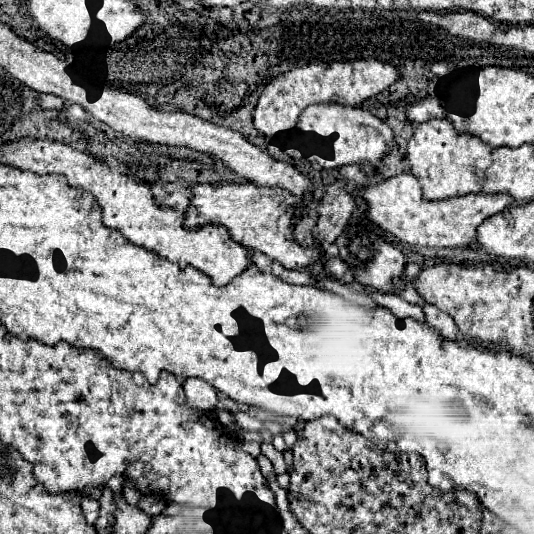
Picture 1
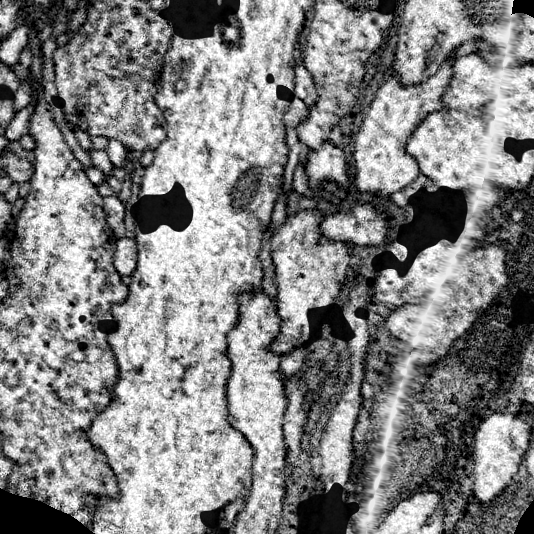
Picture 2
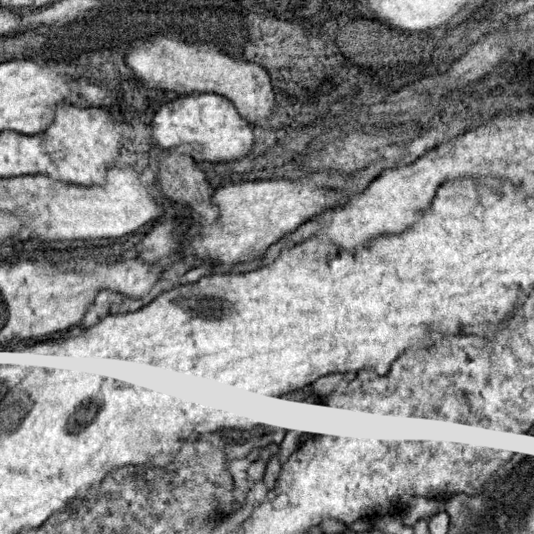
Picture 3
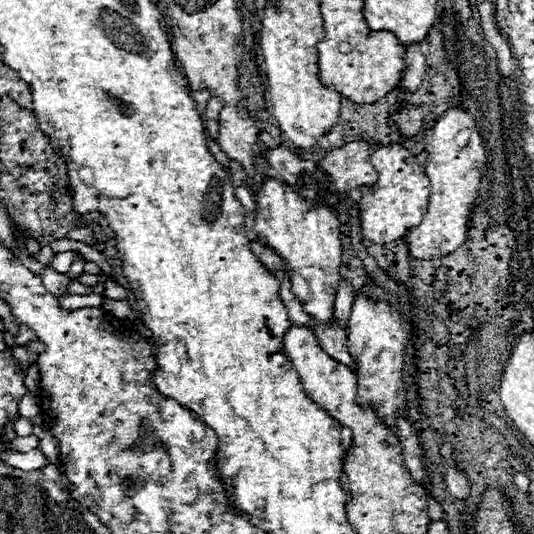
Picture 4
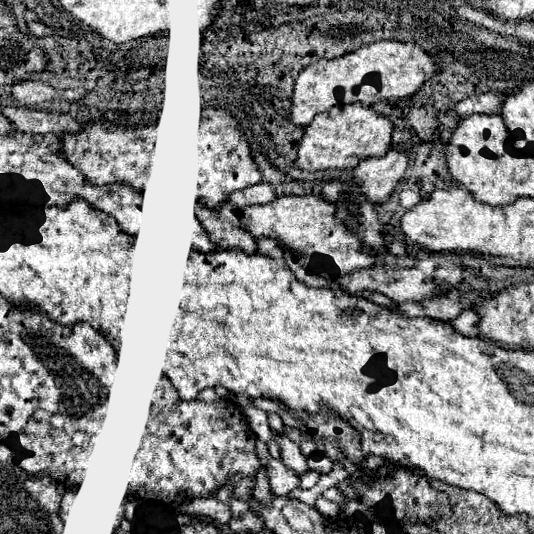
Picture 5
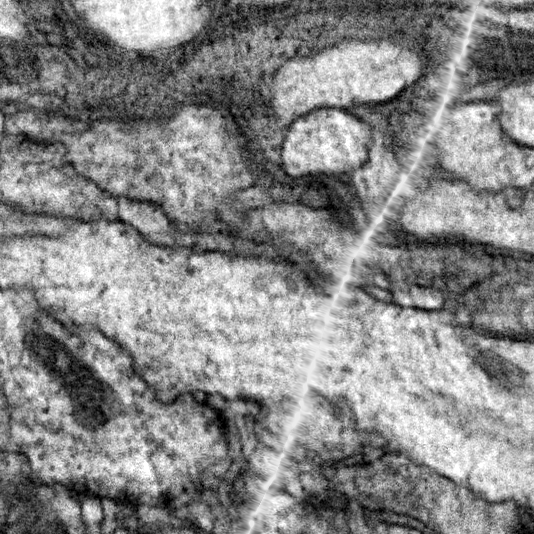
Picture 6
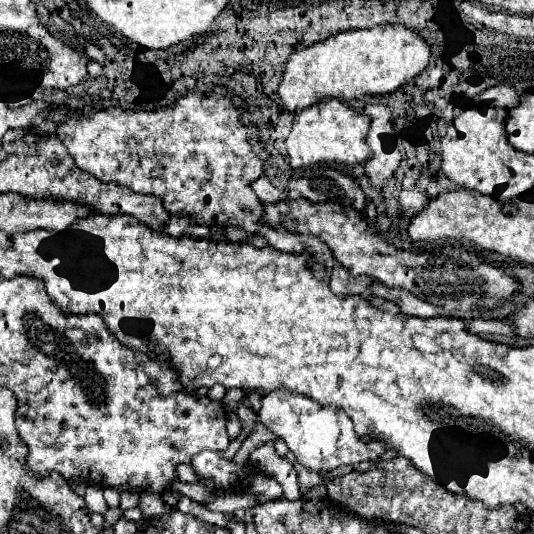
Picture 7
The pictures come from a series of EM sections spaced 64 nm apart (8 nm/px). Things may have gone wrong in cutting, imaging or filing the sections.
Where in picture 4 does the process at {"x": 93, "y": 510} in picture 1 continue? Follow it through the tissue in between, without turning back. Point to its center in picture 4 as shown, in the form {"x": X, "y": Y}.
{"x": 33, "y": 459}

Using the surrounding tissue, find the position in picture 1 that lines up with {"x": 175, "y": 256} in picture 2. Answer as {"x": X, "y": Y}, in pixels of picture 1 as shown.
{"x": 226, "y": 350}

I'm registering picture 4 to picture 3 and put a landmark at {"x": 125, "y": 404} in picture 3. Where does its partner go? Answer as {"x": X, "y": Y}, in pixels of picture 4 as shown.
{"x": 128, "y": 137}

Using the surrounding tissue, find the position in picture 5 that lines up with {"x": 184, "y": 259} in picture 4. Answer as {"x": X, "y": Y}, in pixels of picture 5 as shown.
{"x": 292, "y": 350}

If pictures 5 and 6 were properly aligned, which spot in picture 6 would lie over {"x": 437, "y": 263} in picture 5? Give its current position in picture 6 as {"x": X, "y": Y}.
{"x": 424, "y": 252}

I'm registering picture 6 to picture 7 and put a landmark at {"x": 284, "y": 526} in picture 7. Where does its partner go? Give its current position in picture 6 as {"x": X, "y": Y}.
{"x": 287, "y": 518}

